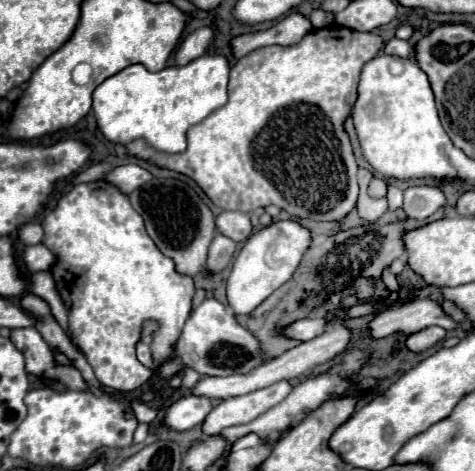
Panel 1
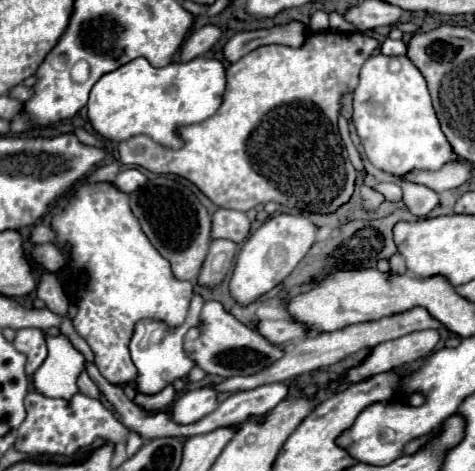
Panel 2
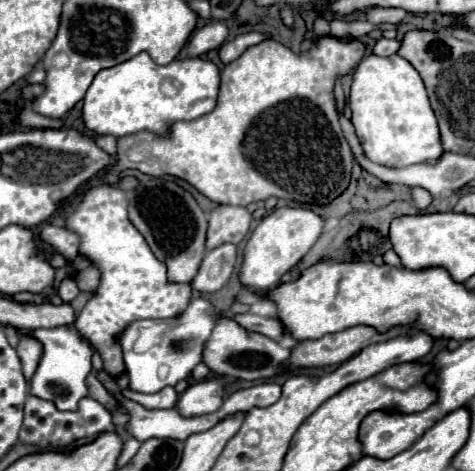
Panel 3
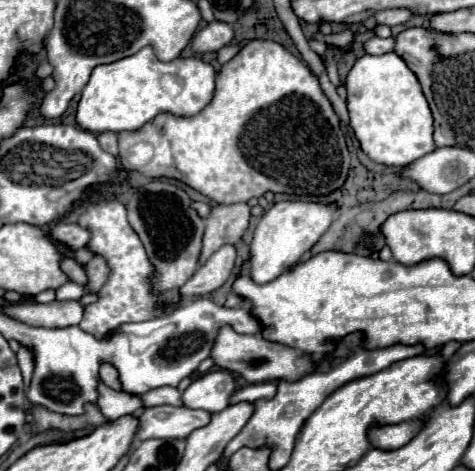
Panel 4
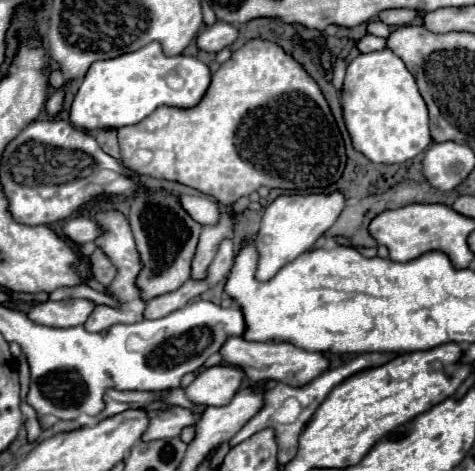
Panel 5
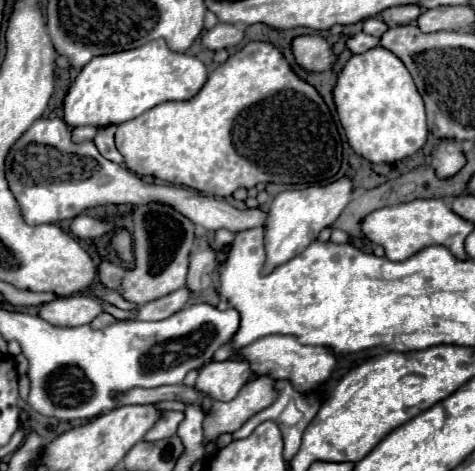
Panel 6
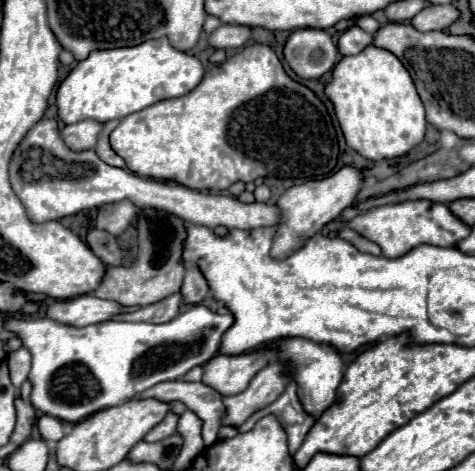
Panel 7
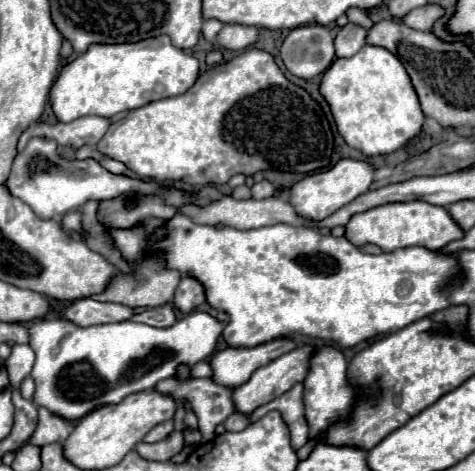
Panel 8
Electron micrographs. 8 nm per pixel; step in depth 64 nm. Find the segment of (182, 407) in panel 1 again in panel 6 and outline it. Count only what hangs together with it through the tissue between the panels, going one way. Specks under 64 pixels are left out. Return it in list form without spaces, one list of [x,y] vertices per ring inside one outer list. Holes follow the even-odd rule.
[[[230,358],[222,362],[210,362],[200,368],[196,388],[208,394],[212,400],[232,400],[242,386],[254,376],[248,360]]]

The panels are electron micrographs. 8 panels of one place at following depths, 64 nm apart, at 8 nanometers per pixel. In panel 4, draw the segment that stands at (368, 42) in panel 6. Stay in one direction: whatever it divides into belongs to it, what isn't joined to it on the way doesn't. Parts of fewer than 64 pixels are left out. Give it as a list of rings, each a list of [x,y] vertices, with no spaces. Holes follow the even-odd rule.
[[[372,36],[370,40],[364,42],[364,50],[368,54],[384,54],[384,52],[390,52],[394,48],[394,40],[392,38],[378,38],[378,36]]]

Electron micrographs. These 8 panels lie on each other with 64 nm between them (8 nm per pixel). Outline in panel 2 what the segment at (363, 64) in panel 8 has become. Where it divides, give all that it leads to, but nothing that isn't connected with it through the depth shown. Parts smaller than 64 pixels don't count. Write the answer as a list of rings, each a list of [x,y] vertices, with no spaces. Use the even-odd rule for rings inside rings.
[[[374,54],[364,62],[364,66],[360,70],[360,82],[354,88],[352,122],[356,126],[360,140],[362,140],[362,146],[364,146],[368,160],[382,172],[400,176],[400,174],[406,174],[408,170],[414,170],[414,168],[418,168],[418,170],[440,170],[446,162],[458,158],[452,152],[452,146],[448,144],[446,136],[440,130],[440,124],[438,124],[436,112],[432,108],[432,100],[430,100],[424,76],[406,56]]]

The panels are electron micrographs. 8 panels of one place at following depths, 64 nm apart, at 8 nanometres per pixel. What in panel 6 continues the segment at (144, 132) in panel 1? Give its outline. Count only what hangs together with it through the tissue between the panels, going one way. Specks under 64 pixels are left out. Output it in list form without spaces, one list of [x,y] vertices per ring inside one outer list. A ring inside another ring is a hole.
[[[152,40],[140,48],[92,58],[74,78],[64,96],[64,122],[74,126],[122,124],[168,100],[188,100],[206,82],[206,66],[190,54],[172,52],[164,40]]]

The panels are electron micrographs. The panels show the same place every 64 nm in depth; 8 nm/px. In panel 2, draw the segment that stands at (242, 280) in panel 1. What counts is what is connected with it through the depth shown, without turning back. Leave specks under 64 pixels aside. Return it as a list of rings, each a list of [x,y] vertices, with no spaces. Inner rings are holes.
[[[276,214],[268,218],[242,246],[234,274],[230,278],[230,292],[236,302],[250,304],[258,296],[272,290],[276,284],[280,284],[294,268],[296,264],[306,256],[306,252],[316,242],[318,226],[306,216],[306,214]]]

